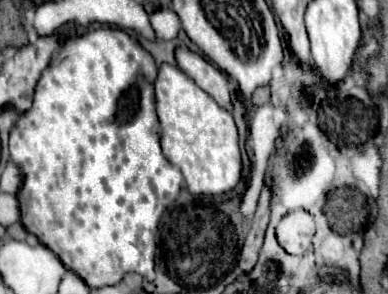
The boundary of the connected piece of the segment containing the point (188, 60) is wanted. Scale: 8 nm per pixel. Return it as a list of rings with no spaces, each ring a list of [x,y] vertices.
[[[179,47],[175,51],[179,69],[185,71],[205,93],[209,93],[215,101],[221,99],[221,107],[225,111],[233,111],[231,103],[231,91],[229,91],[229,81],[221,69],[205,61],[201,55],[191,53],[187,47]]]

